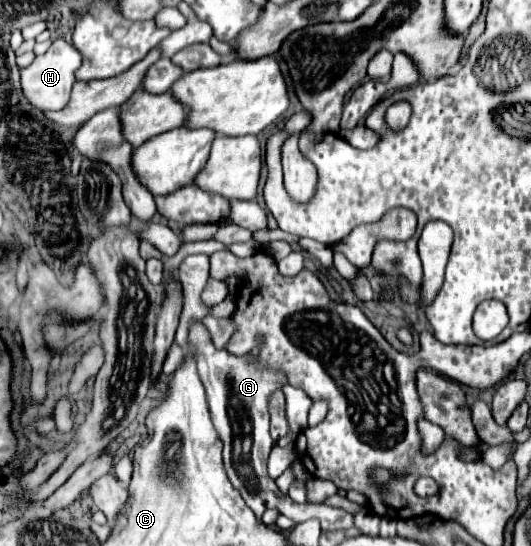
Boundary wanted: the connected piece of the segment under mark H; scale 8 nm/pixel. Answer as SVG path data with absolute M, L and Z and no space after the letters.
M55 39L45 55L35 57L35 61L27 69L21 69L21 85L29 103L43 111L63 109L71 99L71 89L77 81L75 71L79 69L81 61L83 61L83 55L71 43L67 43L65 39Z

